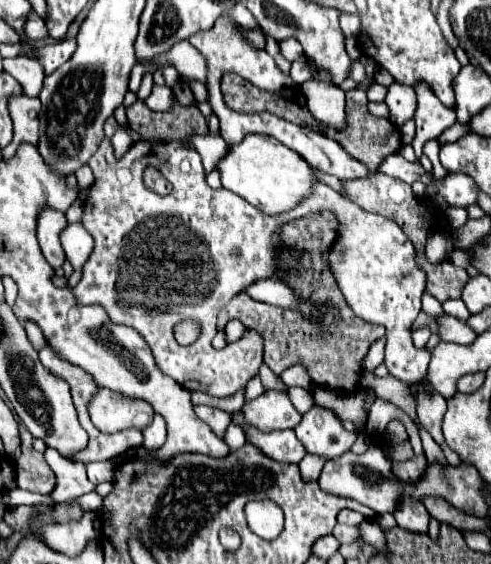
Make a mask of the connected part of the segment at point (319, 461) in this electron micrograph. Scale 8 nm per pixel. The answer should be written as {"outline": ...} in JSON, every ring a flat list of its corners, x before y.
{"outline":[[310,453,298,463,300,467,300,473,302,473,302,479,308,483,308,481,316,481,320,471,322,471,322,465,324,465,326,459,322,457,310,457]]}

